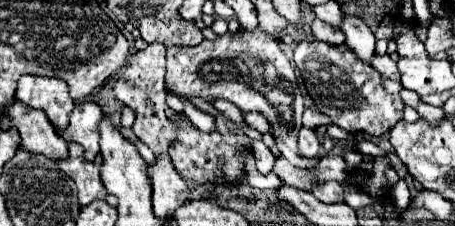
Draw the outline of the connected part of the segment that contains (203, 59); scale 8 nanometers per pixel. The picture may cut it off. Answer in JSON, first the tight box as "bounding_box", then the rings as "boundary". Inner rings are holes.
{"bounding_box":[165,29,317,163],"boundary":[[[261,29],[225,33],[217,41],[203,39],[195,47],[169,47],[165,83],[173,95],[183,95],[187,99],[199,97],[205,103],[225,99],[237,105],[243,113],[259,111],[273,125],[273,137],[285,159],[289,159],[291,163],[317,163],[317,159],[303,161],[297,153],[297,131],[301,129],[303,97],[297,87],[295,71],[285,53],[281,51],[279,43]],[[275,87],[291,95],[291,123],[283,121],[281,113],[267,97],[267,93]]]}

